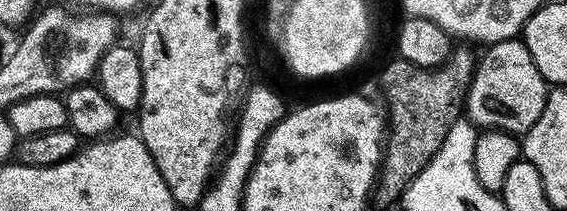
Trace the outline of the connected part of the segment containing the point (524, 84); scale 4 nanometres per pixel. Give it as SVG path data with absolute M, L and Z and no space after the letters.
M522 38L490 44L484 51L487 52L478 56L475 76L467 90L466 118L479 129L526 133L545 109L549 90L545 77L541 77Z

